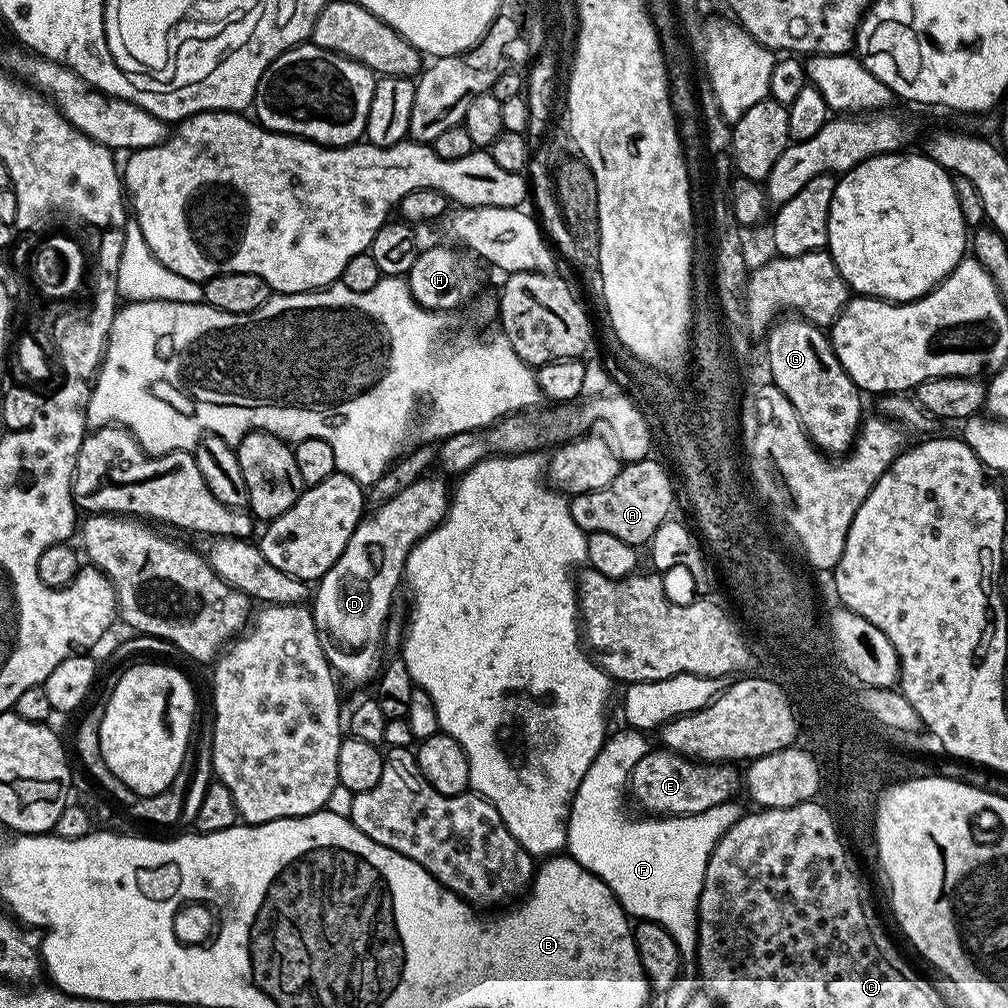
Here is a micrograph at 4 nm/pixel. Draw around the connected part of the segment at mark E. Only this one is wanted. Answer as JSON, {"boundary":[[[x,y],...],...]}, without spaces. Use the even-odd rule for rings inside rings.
{"boundary":[[[649,750],[645,756],[638,758],[638,766],[634,766],[630,781],[630,796],[636,799],[636,804],[641,808],[641,813],[654,816],[693,816],[702,810],[710,810],[710,806],[729,803],[736,791],[741,791],[742,776],[735,772],[733,765],[728,762],[709,764],[697,762],[691,756],[681,756],[679,752],[667,750]]]}

